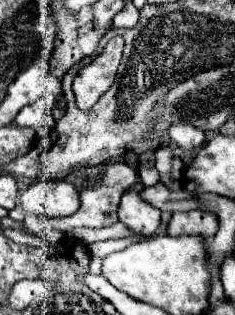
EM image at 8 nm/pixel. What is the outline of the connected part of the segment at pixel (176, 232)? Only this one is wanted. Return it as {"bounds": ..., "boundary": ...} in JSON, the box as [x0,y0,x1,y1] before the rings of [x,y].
{"bounds":[167,211,217,239],"boundary":[[[187,211],[187,213],[173,213],[167,235],[179,237],[179,235],[203,235],[205,239],[211,239],[217,233],[217,217],[207,211]]]}

